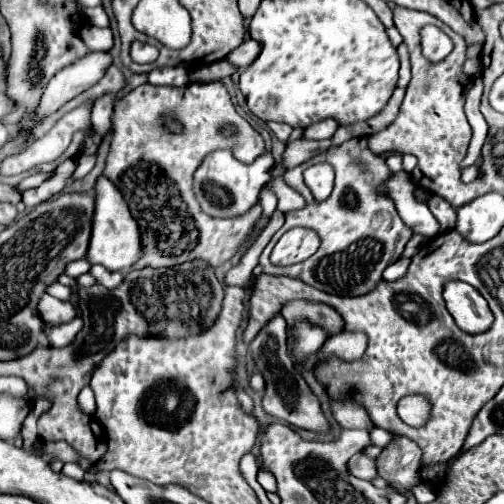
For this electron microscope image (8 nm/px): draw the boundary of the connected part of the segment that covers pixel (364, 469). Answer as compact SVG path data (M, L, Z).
M363 452L353 456L353 461L348 462L348 470L350 474L357 476L357 478L363 478L363 480L373 480L377 476L375 460Z

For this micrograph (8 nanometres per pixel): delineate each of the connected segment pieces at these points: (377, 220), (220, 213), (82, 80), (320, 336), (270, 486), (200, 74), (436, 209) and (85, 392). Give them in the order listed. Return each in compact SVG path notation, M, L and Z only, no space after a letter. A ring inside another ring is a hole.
M363 138L363 140L347 140L339 144L337 148L319 152L311 160L299 164L297 168L287 170L283 174L283 180L287 182L287 186L299 190L299 194L307 200L307 206L303 210L285 214L283 228L271 238L271 242L265 246L259 258L263 272L273 274L273 276L293 278L295 274L293 266L287 266L287 268L273 266L269 262L269 254L275 242L281 238L281 234L303 224L303 228L311 228L319 234L321 244L319 244L319 250L311 258L299 264L297 278L321 292L335 294L335 296L363 296L371 292L379 284L383 270L402 255L403 249L413 234L411 228L407 228L403 220L399 218L395 204L381 192L383 184L393 176L393 172L387 168L383 160L385 160L383 156L375 156L369 150L367 138ZM319 162L331 164L335 170L333 192L323 202L315 202L309 188L303 182L303 172L309 166L319 164ZM351 172L353 172L353 178L351 178Z
M229 150L211 152L195 172L193 190L201 210L217 218L231 218L247 212L257 202L261 188L271 180L273 166L275 166L275 160L271 152L263 152L263 156L257 156L253 164L241 164L231 156Z
M91 52L79 62L59 70L47 84L39 110L37 110L37 122L43 120L45 116L53 114L59 106L69 102L71 98L79 96L87 88L95 86L111 66L113 58L107 52Z
M301 322L297 328L295 328L295 336L297 336L297 342L295 342L295 352L297 358L303 358L315 350L321 348L321 344L325 342L325 330L319 328L319 326L311 326L307 322Z
M259 468L257 482L259 482L259 484L265 488L265 490L269 490L269 492L277 492L277 482L275 482L275 476L273 476L269 470Z
M223 58L223 60L217 60L213 64L207 64L207 66L201 66L189 72L189 80L191 82L213 82L213 80L221 80L223 76L231 76L235 72L239 72L239 68Z
M431 194L431 198L427 200L427 206L429 206L429 210L433 212L433 216L439 220L441 232L447 232L447 230L453 230L453 228L455 228L457 210L455 210L451 204L447 204L441 196Z
M89 386L84 387L77 398L79 407L83 412L92 415L96 410L96 403L94 399L94 393Z

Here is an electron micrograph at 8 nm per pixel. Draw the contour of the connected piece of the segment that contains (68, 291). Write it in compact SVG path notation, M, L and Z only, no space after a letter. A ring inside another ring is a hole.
M58 282L51 284L46 292L60 300L69 300L71 295L74 293L70 287L64 286Z

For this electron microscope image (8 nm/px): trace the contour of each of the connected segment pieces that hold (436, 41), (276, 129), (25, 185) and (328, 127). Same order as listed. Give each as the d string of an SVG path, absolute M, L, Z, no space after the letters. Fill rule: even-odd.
M425 26L421 30L421 48L423 48L423 56L427 60L437 62L437 60L443 60L443 58L447 58L451 54L453 42L437 26Z
M267 122L267 130L271 130L281 142L287 142L293 128L291 126L285 126L285 124L279 124L279 122Z
M37 172L37 174L31 174L31 176L27 176L27 178L21 182L19 188L21 188L21 190L29 190L31 186L35 188L35 186L43 184L45 180L49 180L53 174L55 174L55 172L47 172L47 174L45 174L45 172Z
M321 120L319 124L311 124L311 128L305 128L305 134L303 138L309 138L309 140L325 140L325 138L331 138L333 132L337 130L339 124L335 124L335 120Z

